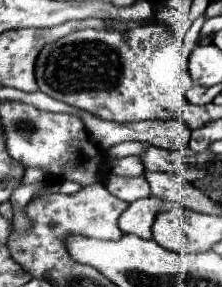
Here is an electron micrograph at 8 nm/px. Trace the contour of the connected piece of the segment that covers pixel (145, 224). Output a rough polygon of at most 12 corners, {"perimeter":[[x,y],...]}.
{"perimeter":[[149,196],[129,204],[119,216],[127,234],[151,238],[151,224],[161,208],[175,204]]}

